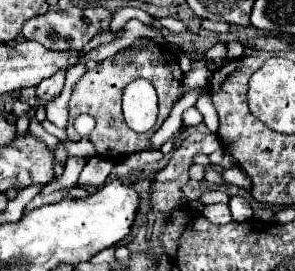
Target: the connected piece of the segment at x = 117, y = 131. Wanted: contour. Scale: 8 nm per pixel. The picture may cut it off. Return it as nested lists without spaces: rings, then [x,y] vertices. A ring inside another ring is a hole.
[[[148,42],[148,44],[134,44],[134,46],[130,46],[130,48],[126,48],[124,52],[120,52],[120,54],[116,54],[116,56],[112,56],[112,58],[108,58],[108,60],[104,60],[102,64],[98,64],[96,68],[92,68],[92,70],[88,70],[76,84],[74,84],[74,90],[72,90],[72,96],[70,96],[70,100],[68,102],[68,110],[69,110],[69,121],[66,128],[68,136],[70,136],[70,140],[80,140],[80,136],[78,136],[78,132],[74,132],[74,118],[78,116],[78,114],[90,114],[92,118],[96,118],[96,128],[92,130],[92,134],[90,134],[90,142],[96,146],[96,150],[98,150],[98,154],[100,156],[104,156],[104,158],[110,158],[110,160],[116,160],[116,158],[122,158],[122,156],[126,156],[126,154],[132,154],[132,152],[140,152],[140,150],[144,150],[146,146],[148,146],[148,140],[150,140],[150,136],[154,134],[154,130],[158,130],[160,126],[162,126],[162,122],[168,118],[168,114],[170,114],[170,110],[172,110],[172,106],[174,106],[174,102],[176,100],[180,100],[182,98],[182,78],[184,78],[184,72],[182,72],[182,68],[180,68],[180,64],[178,64],[178,60],[176,60],[178,56],[174,54],[174,52],[170,52],[170,50],[166,50],[166,48],[162,48],[160,44],[156,44],[156,42]],[[138,78],[146,78],[146,80],[150,80],[152,84],[154,84],[154,88],[156,88],[156,92],[158,92],[158,106],[160,106],[160,112],[158,112],[158,122],[156,122],[156,128],[154,130],[150,130],[150,132],[146,132],[146,134],[138,134],[138,132],[134,132],[132,128],[128,128],[128,124],[124,122],[124,116],[122,116],[122,108],[120,108],[120,102],[122,102],[122,94],[124,94],[124,88],[132,82],[132,80],[138,80]]]

